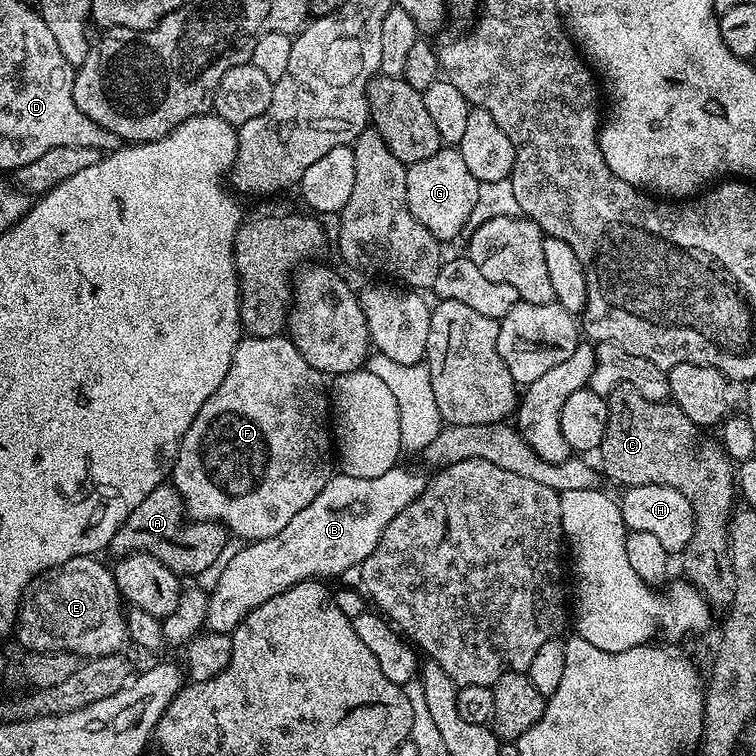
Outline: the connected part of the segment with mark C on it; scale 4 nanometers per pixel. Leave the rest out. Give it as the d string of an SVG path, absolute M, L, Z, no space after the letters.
M619 384L606 399L606 434L598 449L598 457L604 463L603 475L619 486L674 486L674 490L686 494L694 510L696 529L682 553L688 575L685 577L708 597L713 609L731 608L734 570L728 549L728 519L738 500L733 461L715 439L700 440L701 429L673 402L642 398L629 384Z

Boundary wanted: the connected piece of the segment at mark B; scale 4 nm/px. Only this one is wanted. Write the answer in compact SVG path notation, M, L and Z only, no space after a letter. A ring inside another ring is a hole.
M403 466L386 470L386 474L378 478L334 474L326 486L322 486L322 494L318 494L306 510L294 514L278 534L245 543L240 546L244 548L223 561L220 577L208 592L204 628L209 632L230 634L250 610L290 590L290 586L303 580L328 578L324 576L340 578L350 566L363 564L370 554L374 554L382 530L386 530L386 526L390 526L418 494L422 494L425 483L426 476Z

